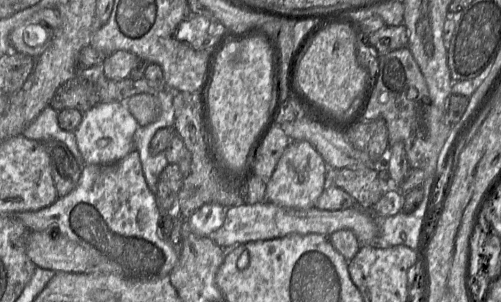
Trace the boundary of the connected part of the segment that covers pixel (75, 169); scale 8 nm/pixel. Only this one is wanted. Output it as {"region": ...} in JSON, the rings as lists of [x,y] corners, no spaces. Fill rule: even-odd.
{"region":[[[49,139],[41,142],[50,160],[51,173],[59,197],[71,193],[77,186],[82,170],[65,143]]]}

